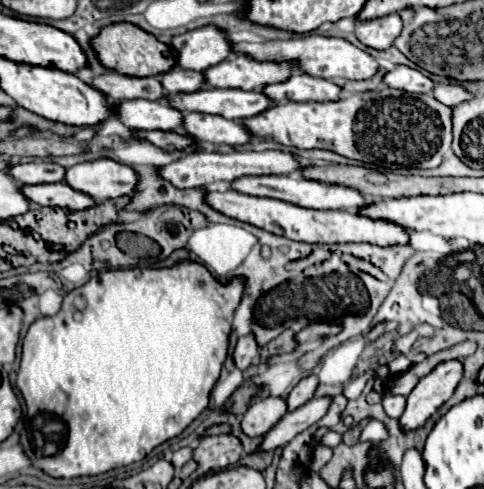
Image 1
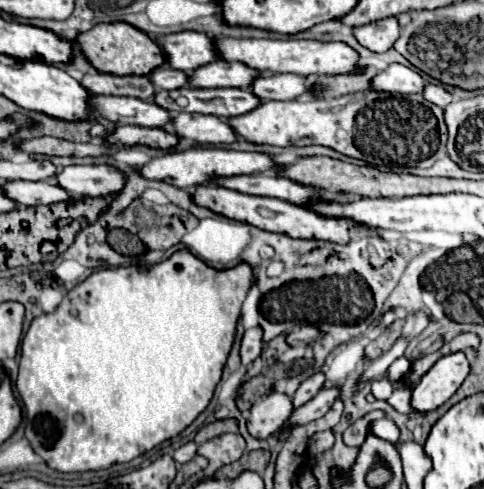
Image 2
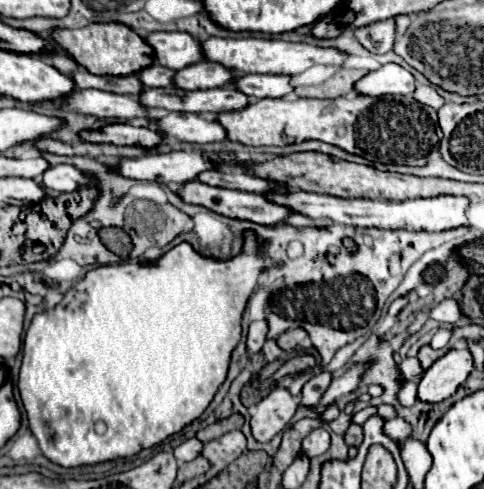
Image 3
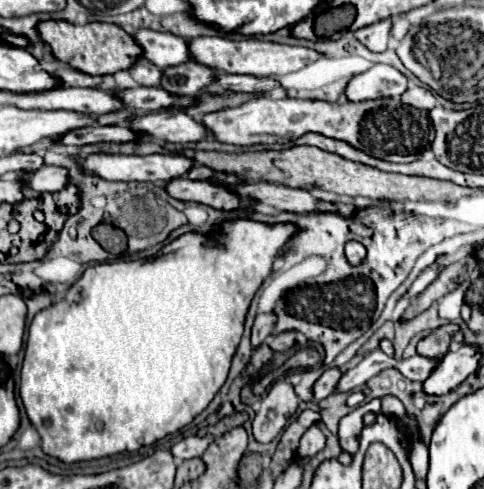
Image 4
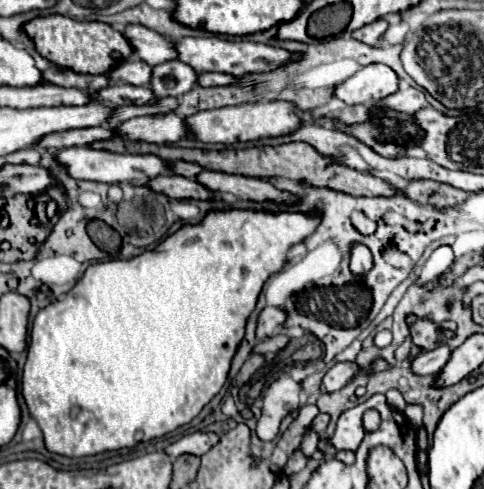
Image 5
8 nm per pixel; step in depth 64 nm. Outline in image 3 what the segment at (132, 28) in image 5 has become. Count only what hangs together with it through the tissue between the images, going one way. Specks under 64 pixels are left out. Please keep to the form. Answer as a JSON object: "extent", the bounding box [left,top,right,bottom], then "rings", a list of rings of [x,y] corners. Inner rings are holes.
{"extent":[144,32,204,70],"rings":[[[152,32],[144,40],[152,48],[156,62],[170,70],[186,68],[204,58],[200,42],[186,32]]]}

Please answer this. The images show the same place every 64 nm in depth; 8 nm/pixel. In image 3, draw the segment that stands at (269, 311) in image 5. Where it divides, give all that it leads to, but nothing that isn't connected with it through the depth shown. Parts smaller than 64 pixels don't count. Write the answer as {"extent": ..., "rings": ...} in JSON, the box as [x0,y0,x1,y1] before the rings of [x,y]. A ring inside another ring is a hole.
{"extent":[248,320,268,354],"rings":[[[258,320],[250,324],[250,332],[248,332],[248,350],[252,354],[260,352],[264,340],[266,340],[266,332],[268,332],[268,324],[266,320]]]}

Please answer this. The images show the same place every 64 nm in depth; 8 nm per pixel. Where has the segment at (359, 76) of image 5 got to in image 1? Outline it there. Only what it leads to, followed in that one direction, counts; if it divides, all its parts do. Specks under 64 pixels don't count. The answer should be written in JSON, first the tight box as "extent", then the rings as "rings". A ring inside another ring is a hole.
{"extent":[384,66,434,94],"rings":[[[396,66],[394,70],[384,74],[384,84],[390,88],[398,88],[410,94],[430,94],[434,88],[434,82],[424,76],[420,70],[408,68],[408,66]]]}

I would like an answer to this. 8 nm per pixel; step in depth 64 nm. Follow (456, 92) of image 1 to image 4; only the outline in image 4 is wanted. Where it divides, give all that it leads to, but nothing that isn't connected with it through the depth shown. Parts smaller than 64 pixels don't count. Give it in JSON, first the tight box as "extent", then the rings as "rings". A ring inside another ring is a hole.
{"extent":[400,86,436,110],"rings":[[[410,86],[402,96],[400,96],[402,104],[408,104],[412,108],[420,108],[420,110],[432,110],[436,106],[436,98],[430,90],[422,88],[422,86]]]}

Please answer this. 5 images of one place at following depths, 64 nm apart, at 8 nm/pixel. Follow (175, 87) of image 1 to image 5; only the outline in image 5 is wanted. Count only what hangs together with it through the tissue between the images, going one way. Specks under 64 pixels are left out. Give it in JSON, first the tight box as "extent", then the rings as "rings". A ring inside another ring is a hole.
{"extent":[106,56,150,86],"rings":[[[128,56],[128,60],[120,60],[120,64],[116,64],[116,68],[112,68],[112,72],[106,74],[110,78],[110,82],[126,82],[132,86],[144,86],[150,82],[150,66],[144,64],[138,56]]]}

